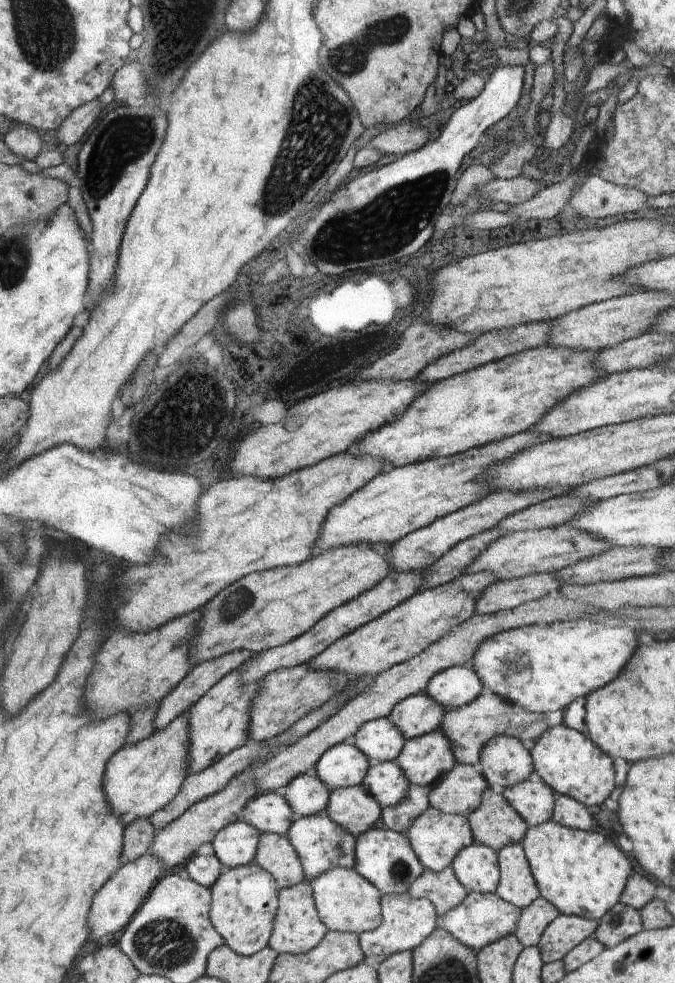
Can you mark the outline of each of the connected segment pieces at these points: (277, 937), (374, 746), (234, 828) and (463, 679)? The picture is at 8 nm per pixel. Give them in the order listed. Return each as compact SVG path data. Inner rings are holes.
M306 880L296 884L296 886L279 890L274 928L267 944L278 955L280 953L297 955L310 952L324 938L327 928L320 920L312 893L310 883Z
M386 717L364 723L354 737L354 746L368 758L369 763L396 760L406 741Z
M237 820L217 832L211 843L220 864L224 869L231 869L254 861L260 836L261 832L254 826Z
M469 663L438 672L428 680L425 693L446 710L470 704L482 692L482 680Z

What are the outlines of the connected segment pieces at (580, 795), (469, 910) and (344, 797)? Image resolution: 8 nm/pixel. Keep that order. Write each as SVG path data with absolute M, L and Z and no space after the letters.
M563 723L544 732L528 754L538 776L555 792L572 797L584 806L599 806L616 788L613 760L591 741L591 738Z
M469 892L456 908L452 908L442 918L438 918L436 927L444 928L456 940L477 953L491 942L496 942L508 934L515 934L518 920L520 920L520 911L521 909L502 900L496 893Z
M362 785L331 789L325 813L334 824L352 836L370 830L380 820L382 809Z

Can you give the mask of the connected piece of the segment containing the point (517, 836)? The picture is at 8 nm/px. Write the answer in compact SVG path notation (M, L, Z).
M488 786L482 794L480 806L467 819L474 843L497 851L508 844L522 843L529 827L504 795Z

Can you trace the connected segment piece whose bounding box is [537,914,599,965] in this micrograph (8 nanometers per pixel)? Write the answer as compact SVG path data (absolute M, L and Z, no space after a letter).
M559 914L545 928L537 944L543 964L562 961L572 948L592 936L598 925L596 920L582 916Z

